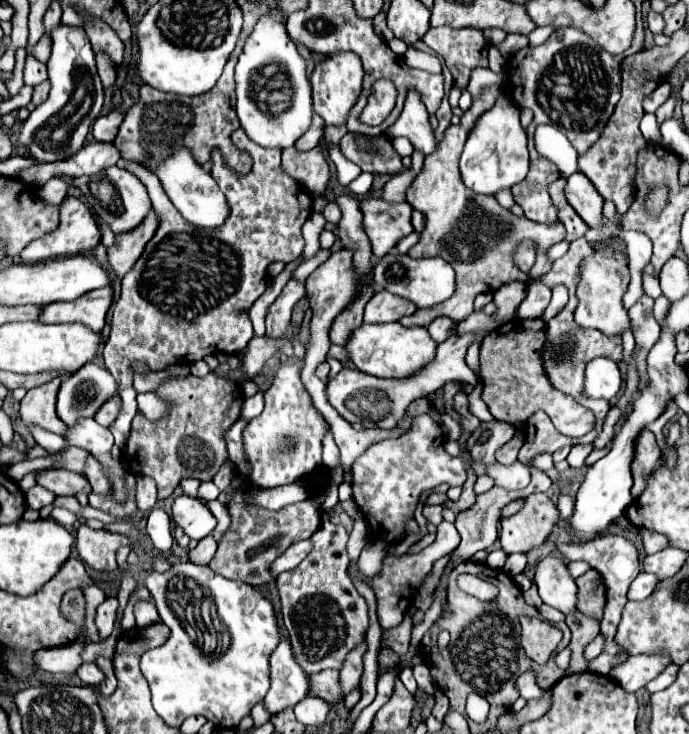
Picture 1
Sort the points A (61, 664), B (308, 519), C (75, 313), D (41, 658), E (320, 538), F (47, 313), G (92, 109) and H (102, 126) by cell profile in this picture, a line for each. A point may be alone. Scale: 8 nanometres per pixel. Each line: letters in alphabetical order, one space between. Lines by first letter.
A D
B
C F
E
G
H

